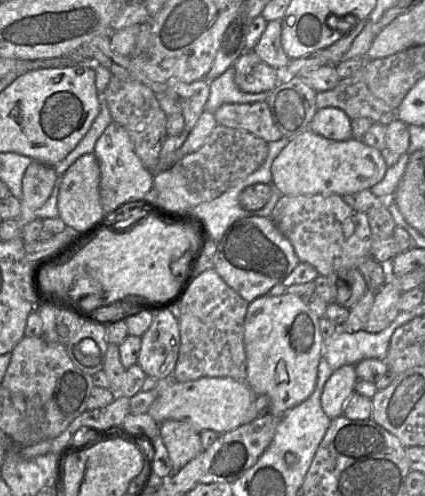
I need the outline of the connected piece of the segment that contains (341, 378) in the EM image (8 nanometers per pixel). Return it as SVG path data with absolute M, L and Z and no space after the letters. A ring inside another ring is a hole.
M355 365L341 366L328 378L321 395L321 406L331 420L342 415L357 380Z

